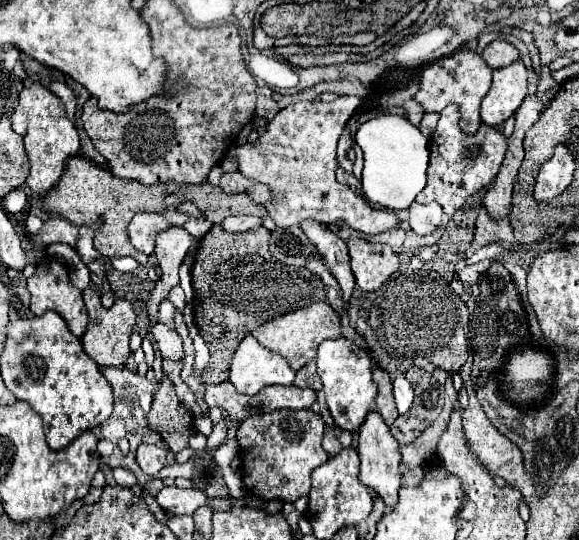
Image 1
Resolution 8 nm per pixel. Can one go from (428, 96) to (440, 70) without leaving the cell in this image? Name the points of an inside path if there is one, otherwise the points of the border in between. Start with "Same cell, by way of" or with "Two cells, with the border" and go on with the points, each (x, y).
Same cell, by way of (437, 85)

